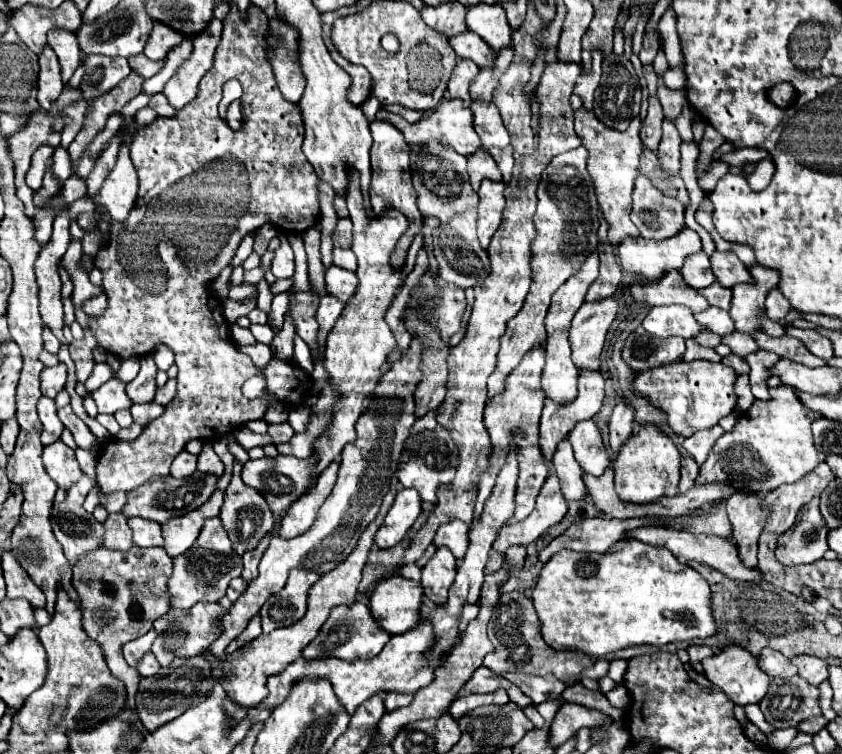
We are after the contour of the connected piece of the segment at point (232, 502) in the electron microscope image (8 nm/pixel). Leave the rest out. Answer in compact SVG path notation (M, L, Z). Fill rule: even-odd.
M238 473L232 475L230 485L224 491L224 505L222 505L218 517L222 519L222 525L226 529L226 535L230 537L230 541L234 545L234 553L238 553L240 557L242 557L242 553L254 549L258 545L258 541L276 527L274 515L272 515L266 499L256 489L246 487L242 483L242 479L240 479Z

